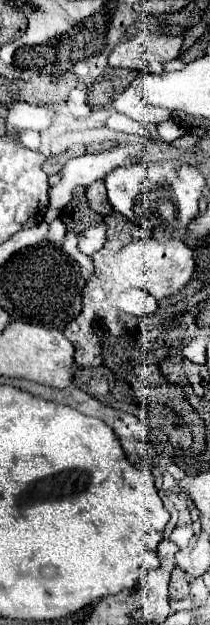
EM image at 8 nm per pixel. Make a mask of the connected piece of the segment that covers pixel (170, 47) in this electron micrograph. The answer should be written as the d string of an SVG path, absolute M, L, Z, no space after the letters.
M138 33L136 37L118 43L108 59L110 67L138 69L140 73L160 73L162 63L176 59L182 49L182 37Z

